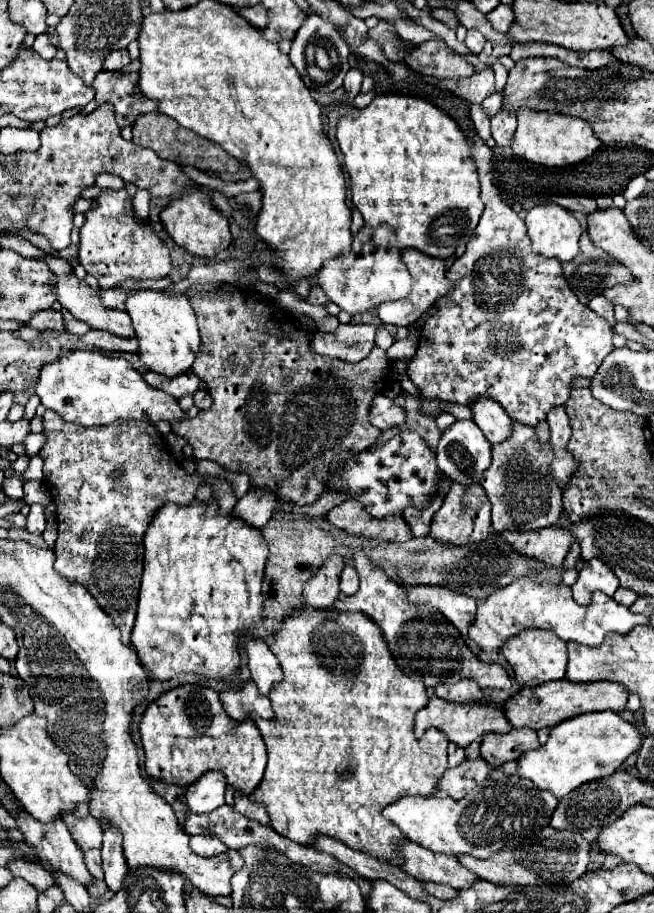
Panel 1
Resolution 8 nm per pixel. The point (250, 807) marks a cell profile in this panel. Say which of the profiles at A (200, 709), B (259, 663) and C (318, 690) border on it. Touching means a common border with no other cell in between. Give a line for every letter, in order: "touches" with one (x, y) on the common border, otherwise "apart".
A: touches (243, 792)
B: apart
C: touches (263, 805)

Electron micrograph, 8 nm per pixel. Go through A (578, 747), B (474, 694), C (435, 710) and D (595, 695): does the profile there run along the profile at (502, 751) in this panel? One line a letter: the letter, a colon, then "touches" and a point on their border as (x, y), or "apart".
A: touches (526, 751)
B: apart
C: touches (496, 732)
D: touches (524, 727)

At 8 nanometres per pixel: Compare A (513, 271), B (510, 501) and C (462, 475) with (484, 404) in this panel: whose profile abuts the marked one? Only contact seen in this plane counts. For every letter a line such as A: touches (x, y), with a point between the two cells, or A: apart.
A: touches (495, 401)
B: touches (508, 437)
C: touches (482, 432)

